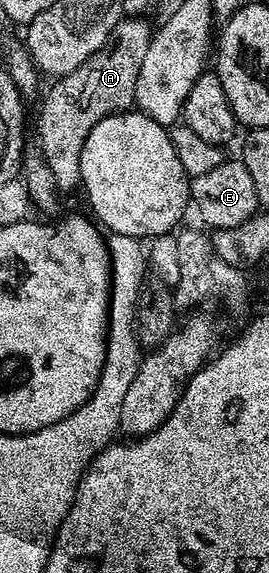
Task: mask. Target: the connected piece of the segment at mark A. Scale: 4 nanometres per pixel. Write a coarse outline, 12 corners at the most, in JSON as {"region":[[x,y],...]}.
{"region":[[121,20],[57,77],[36,138],[57,191],[81,185],[86,136],[133,109],[153,27]]}

